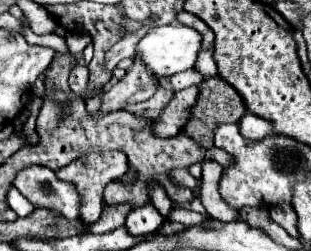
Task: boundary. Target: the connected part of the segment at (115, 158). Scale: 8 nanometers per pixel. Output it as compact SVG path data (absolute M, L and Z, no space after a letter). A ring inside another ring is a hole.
M104 150L82 156L68 166L56 170L58 178L70 180L78 186L82 200L80 220L96 222L104 208L104 188L108 182L116 180L128 168L128 158L122 150Z

